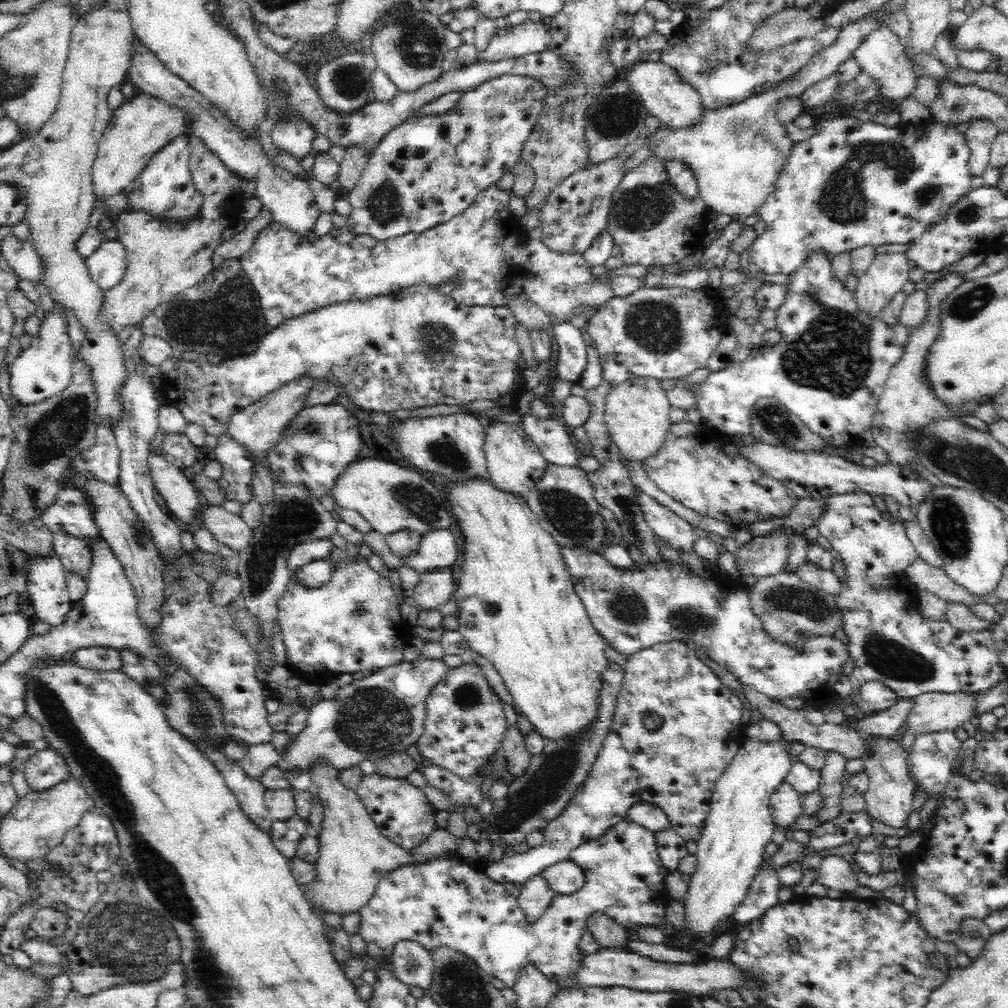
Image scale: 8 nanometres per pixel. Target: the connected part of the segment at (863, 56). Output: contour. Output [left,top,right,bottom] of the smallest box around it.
[853,24,916,100]

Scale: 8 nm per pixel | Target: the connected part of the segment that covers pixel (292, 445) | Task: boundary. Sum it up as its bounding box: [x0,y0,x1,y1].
[268,404,358,497]

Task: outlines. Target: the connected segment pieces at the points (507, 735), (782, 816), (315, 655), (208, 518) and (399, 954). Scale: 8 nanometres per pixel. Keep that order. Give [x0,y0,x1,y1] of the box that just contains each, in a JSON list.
[[502,722,531,776],[769,781,802,830],[277,551,412,683],[203,505,252,551],[390,942,434,993]]

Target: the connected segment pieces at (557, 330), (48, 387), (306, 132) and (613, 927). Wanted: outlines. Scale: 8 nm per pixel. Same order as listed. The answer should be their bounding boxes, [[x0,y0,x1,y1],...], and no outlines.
[[552,322,587,383],[7,311,73,406],[270,122,316,161],[587,913,630,951]]

